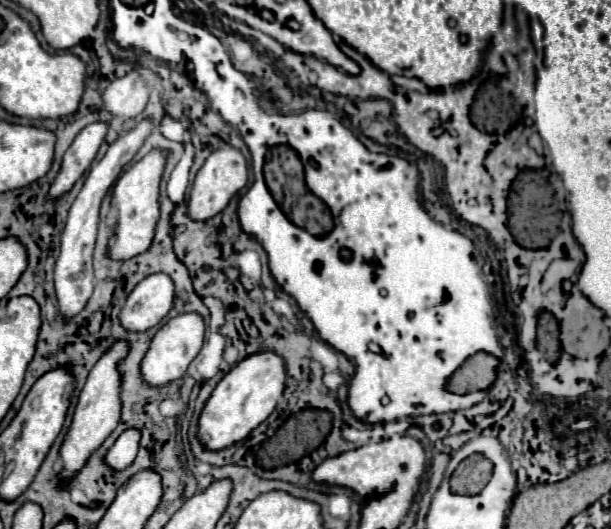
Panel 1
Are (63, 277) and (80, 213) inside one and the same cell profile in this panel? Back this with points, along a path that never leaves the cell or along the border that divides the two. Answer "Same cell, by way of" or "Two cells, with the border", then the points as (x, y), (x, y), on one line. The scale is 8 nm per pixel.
Same cell, by way of (69, 245)

